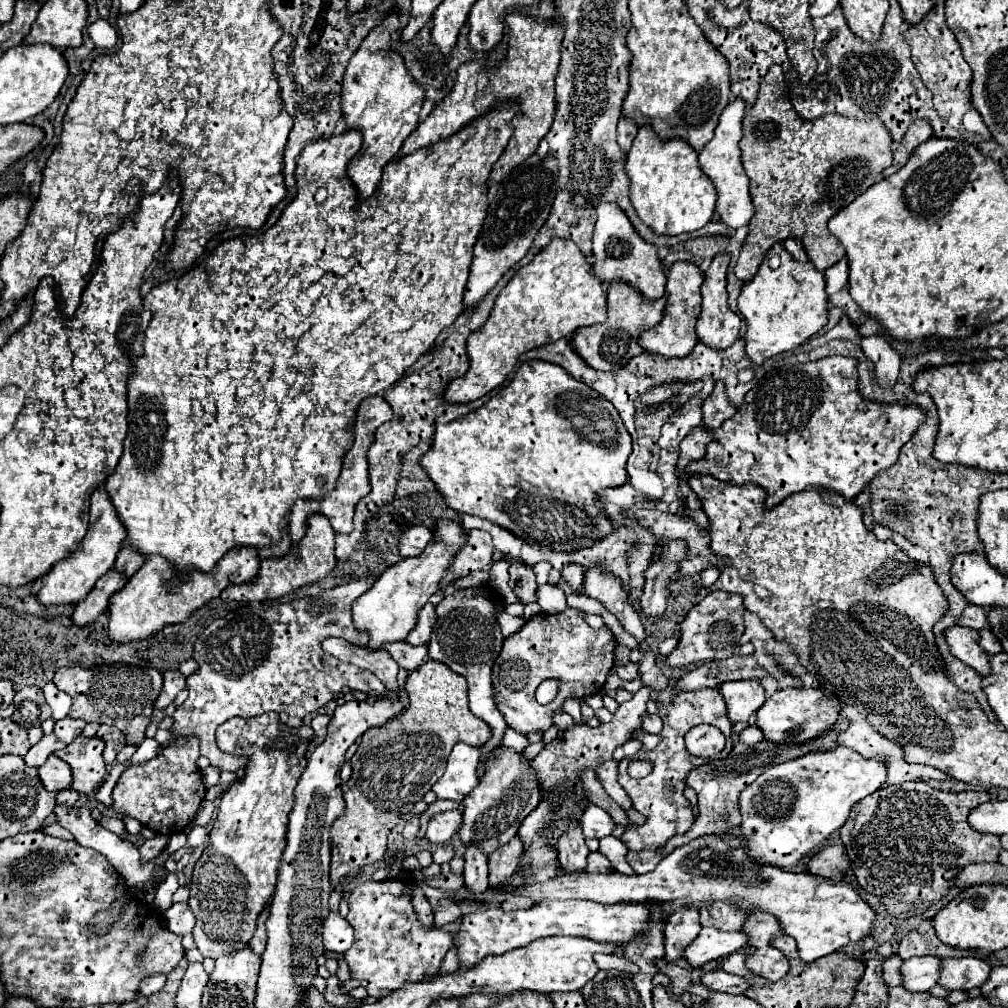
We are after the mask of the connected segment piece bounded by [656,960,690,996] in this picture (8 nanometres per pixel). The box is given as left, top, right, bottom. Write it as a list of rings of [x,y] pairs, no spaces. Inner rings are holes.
[[[658,960],[656,966],[658,966],[658,970],[662,974],[666,974],[670,978],[670,988],[668,990],[672,990],[676,996],[688,992],[688,988],[690,988],[690,972],[686,968],[680,968],[680,966],[676,966],[672,962],[664,962],[664,960]]]

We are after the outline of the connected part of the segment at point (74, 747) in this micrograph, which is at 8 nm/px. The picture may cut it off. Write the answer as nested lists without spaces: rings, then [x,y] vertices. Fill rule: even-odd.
[[[80,734],[66,748],[56,752],[56,756],[72,768],[72,790],[90,796],[100,788],[106,774],[102,750],[104,742],[100,738],[86,738]]]

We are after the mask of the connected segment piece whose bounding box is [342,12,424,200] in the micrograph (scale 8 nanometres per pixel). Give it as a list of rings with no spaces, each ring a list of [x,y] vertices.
[[[390,12],[378,26],[374,26],[374,30],[370,30],[370,34],[364,38],[358,52],[350,58],[346,74],[344,74],[344,82],[342,82],[342,114],[346,116],[346,126],[360,130],[362,138],[364,138],[360,152],[348,164],[348,176],[352,178],[354,186],[360,194],[360,200],[366,200],[374,194],[384,166],[392,158],[396,158],[404,140],[418,126],[418,114],[420,114],[422,102],[424,102],[424,90],[418,86],[418,82],[414,82],[412,74],[408,74],[404,58],[390,44],[390,34],[394,30],[398,30],[398,26],[400,26],[398,14],[394,14],[394,12]]]

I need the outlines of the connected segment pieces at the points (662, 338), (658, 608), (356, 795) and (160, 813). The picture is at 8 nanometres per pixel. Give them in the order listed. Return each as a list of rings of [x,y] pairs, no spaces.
[[[674,262],[668,270],[668,284],[666,284],[666,298],[668,298],[668,304],[666,304],[666,310],[664,310],[664,318],[658,326],[646,330],[642,336],[640,336],[640,346],[646,350],[646,352],[654,352],[654,354],[660,354],[660,356],[688,356],[694,346],[698,344],[698,336],[696,336],[696,320],[698,320],[698,314],[700,314],[700,286],[704,282],[704,274],[700,272],[700,268],[692,262]]]
[[[666,542],[660,546],[660,558],[658,562],[652,562],[652,566],[646,570],[644,578],[644,594],[642,594],[642,612],[646,616],[660,616],[666,610],[666,600],[670,596],[668,582],[678,570],[678,562],[686,558],[686,542]]]
[[[426,662],[414,672],[410,672],[406,680],[406,690],[408,690],[408,710],[392,718],[388,724],[380,728],[370,728],[362,738],[360,738],[360,748],[352,756],[352,776],[346,782],[348,788],[344,788],[344,802],[346,810],[342,812],[342,818],[338,818],[332,826],[332,864],[330,864],[330,880],[338,892],[342,890],[342,878],[346,878],[350,872],[360,870],[362,866],[376,864],[384,858],[386,854],[386,844],[388,844],[388,834],[390,830],[400,822],[402,816],[412,812],[414,804],[422,800],[422,796],[434,786],[434,782],[444,774],[446,760],[452,752],[452,746],[456,742],[470,744],[474,748],[482,748],[492,732],[490,726],[474,716],[468,708],[468,686],[466,680],[458,674],[454,674],[448,666],[442,662]]]
[[[186,738],[186,740],[176,740],[156,758],[144,764],[130,766],[120,776],[112,792],[114,798],[112,808],[118,814],[136,818],[142,826],[154,830],[156,834],[172,836],[184,832],[184,828],[194,820],[198,806],[206,794],[206,788],[202,784],[202,774],[196,766],[198,758],[200,758],[198,738]]]

